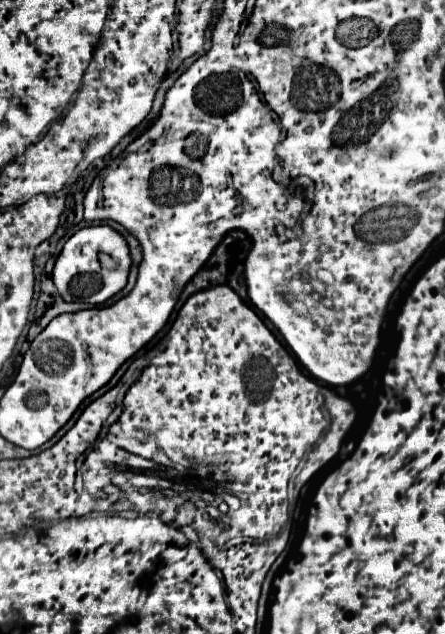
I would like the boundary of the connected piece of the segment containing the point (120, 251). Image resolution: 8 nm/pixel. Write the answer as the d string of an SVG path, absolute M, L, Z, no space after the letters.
M92 225L74 233L56 259L52 281L64 301L102 305L122 291L128 281L132 257L126 239L108 225Z

